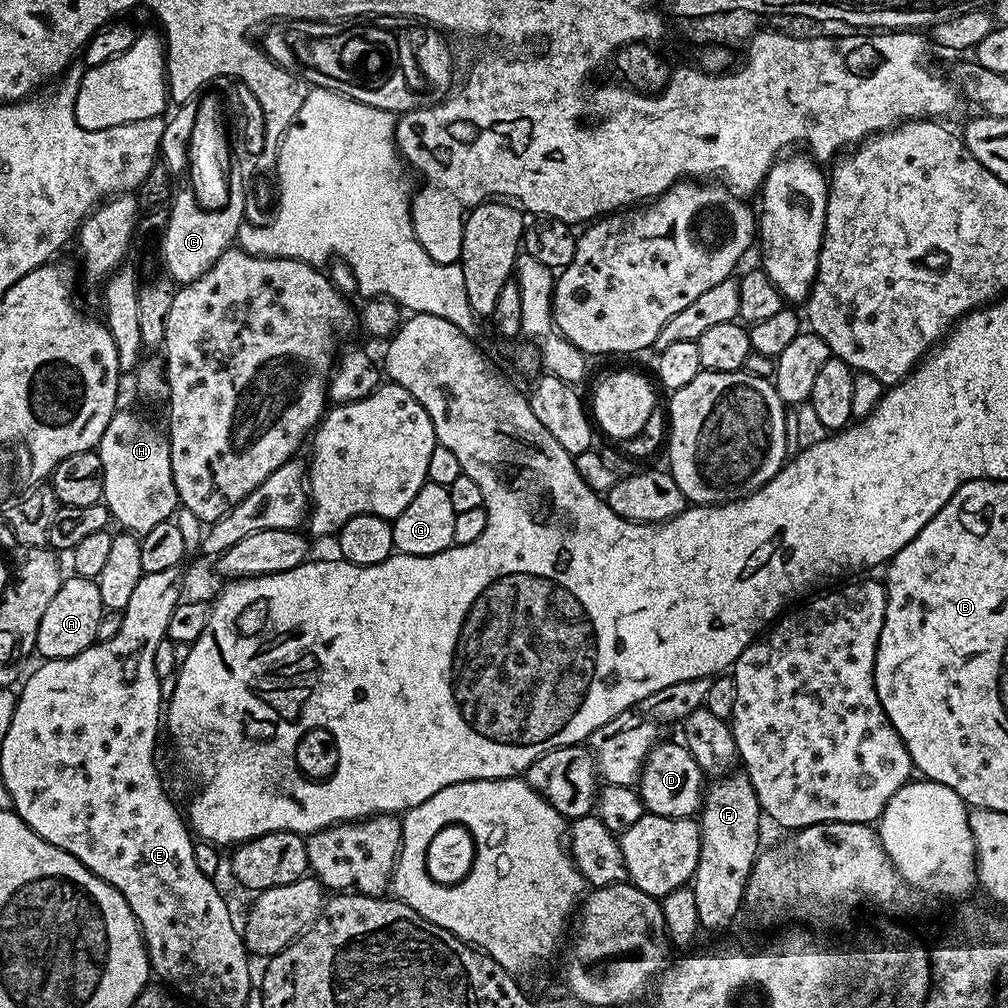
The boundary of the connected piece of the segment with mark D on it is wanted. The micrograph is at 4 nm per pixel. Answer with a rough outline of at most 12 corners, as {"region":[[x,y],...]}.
{"region":[[660,742],[638,791],[651,815],[686,820],[706,777],[683,743]]}

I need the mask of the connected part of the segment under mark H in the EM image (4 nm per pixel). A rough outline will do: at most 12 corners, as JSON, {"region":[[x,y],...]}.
{"region":[[119,409],[98,445],[103,504],[143,534],[178,508],[168,437]]}

